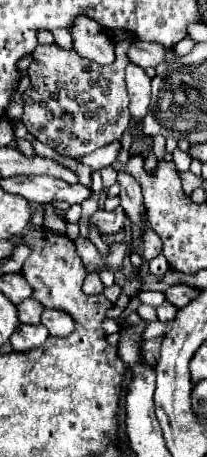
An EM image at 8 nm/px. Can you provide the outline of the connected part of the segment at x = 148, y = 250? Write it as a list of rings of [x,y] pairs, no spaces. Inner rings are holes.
[[[144,230],[146,234],[144,234],[144,238],[142,238],[142,246],[144,246],[144,258],[146,260],[152,260],[152,258],[156,258],[160,252],[162,252],[162,240],[158,238],[158,234],[156,232],[152,232],[152,230]]]

